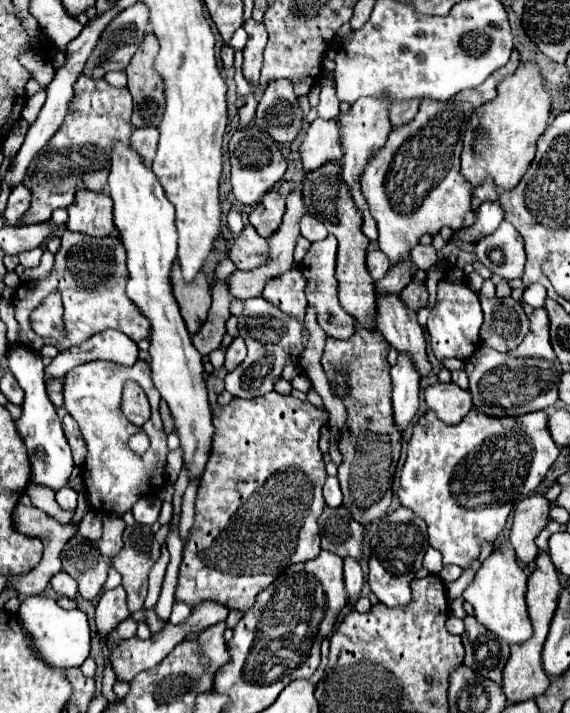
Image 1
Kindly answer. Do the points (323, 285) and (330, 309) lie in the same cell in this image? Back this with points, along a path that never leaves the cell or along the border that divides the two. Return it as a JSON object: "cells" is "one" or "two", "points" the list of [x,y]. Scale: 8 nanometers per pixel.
{"cells":"one","points":[[327,297]]}

